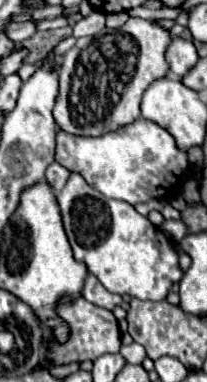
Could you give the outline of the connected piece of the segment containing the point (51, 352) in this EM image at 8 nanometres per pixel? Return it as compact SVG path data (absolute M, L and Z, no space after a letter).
M63 296L59 300L59 304L55 306L55 314L69 326L69 338L67 338L67 342L57 342L53 336L49 338L47 352L45 352L45 364L65 366L71 362L97 360L99 356L103 356L107 352L119 352L121 334L119 334L119 324L117 324L113 312L87 302L83 296L79 296L79 298Z

